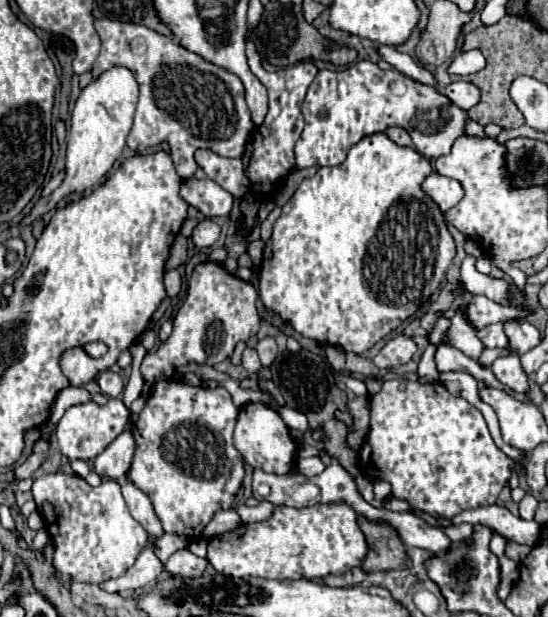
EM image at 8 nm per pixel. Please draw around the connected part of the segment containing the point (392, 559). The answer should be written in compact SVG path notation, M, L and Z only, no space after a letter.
M358 515L358 525L368 543L368 555L362 569L372 573L380 569L402 569L406 567L406 545L398 539L398 531L390 531L386 523L374 523L364 515Z

